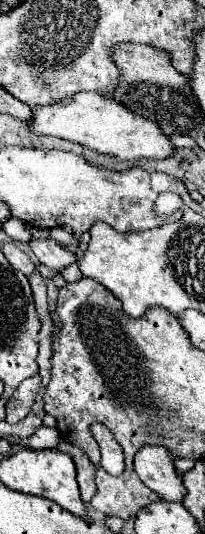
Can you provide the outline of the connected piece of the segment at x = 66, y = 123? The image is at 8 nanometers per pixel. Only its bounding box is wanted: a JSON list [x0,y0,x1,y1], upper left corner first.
[30,92,176,160]

